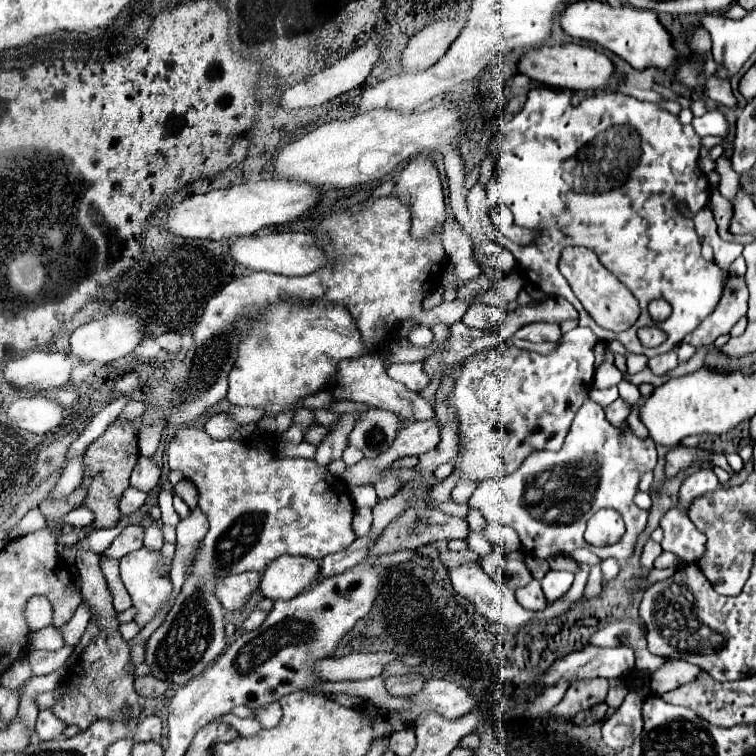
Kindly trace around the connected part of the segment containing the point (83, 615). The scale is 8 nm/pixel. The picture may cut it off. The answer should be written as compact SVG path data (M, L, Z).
M81 602L81 604L77 606L73 618L61 628L61 634L63 634L63 638L65 638L65 644L69 644L69 646L77 646L77 644L79 644L79 638L83 636L89 618L91 618L89 604L87 604L87 602Z

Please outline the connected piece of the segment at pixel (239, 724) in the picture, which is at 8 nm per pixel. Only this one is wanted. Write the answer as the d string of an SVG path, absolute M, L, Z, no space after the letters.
M227 714L227 716L223 716L223 722L231 724L239 732L239 736L255 736L255 732L261 730L261 724L257 722L257 718L253 714L247 718L237 718L235 714Z

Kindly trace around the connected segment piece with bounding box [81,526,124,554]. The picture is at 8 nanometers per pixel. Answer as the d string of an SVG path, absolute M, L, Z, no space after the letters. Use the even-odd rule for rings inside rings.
M116 526L111 529L99 529L93 530L85 540L81 540L81 546L83 548L89 548L97 554L101 554L107 546L111 546L113 540L123 532L123 527Z

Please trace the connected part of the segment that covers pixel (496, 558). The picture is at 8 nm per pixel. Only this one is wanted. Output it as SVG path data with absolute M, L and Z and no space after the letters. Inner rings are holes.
M493 546L493 550L491 550L491 552L487 554L487 558L481 562L483 570L485 570L489 576L501 572L501 570L503 570L503 564L505 564L505 554L507 554L507 550L505 550L503 546Z

